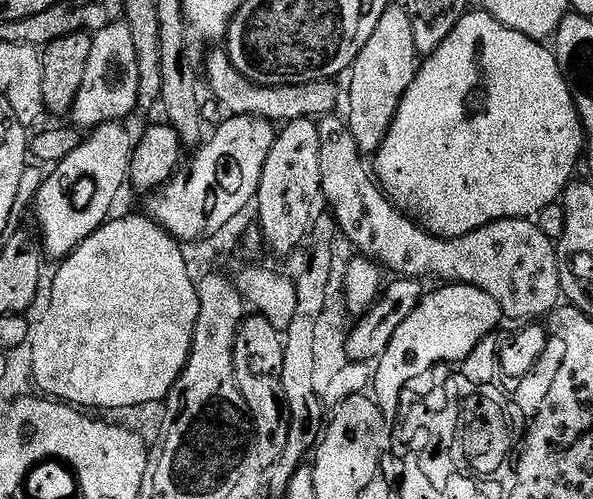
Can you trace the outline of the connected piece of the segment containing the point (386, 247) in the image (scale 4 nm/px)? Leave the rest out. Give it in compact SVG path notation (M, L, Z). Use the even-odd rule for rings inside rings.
M329 114L319 120L318 127L322 176L321 196L330 205L328 209L336 221L337 230L356 249L355 252L367 257L368 260L375 261L387 272L389 269L397 278L441 277L441 282L444 283L478 287L478 291L486 291L486 295L490 295L490 299L498 303L500 312L505 318L514 317L522 321L551 313L561 304L562 294L556 247L549 237L542 235L540 226L535 220L505 219L490 223L478 231L470 231L470 235L447 239L434 237L388 200L384 190L373 179L369 168L367 171L362 161L363 154L354 140L353 132L341 116Z

